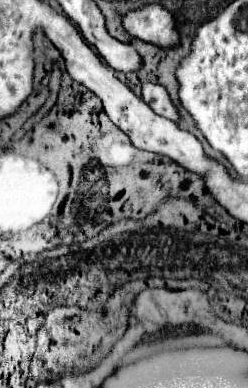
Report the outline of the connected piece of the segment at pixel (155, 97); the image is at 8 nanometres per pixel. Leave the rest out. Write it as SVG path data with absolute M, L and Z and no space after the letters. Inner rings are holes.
M143 82L141 84L141 98L143 102L159 116L165 116L169 120L177 120L177 110L169 100L169 94L163 86L153 84L153 82Z

